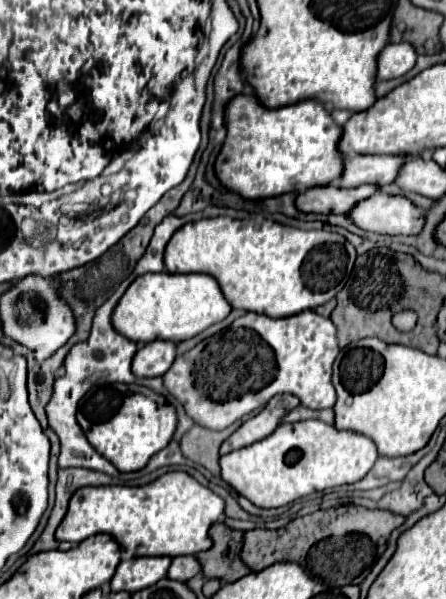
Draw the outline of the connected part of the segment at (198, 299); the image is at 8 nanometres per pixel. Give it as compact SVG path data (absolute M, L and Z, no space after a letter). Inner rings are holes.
M143 274L139 276L119 300L115 308L113 322L123 336L137 344L147 344L153 340L183 342L189 340L209 326L225 320L231 312L231 304L221 292L221 286L209 274Z

